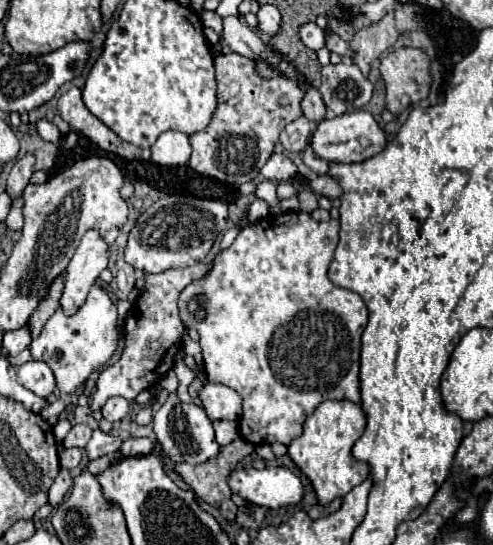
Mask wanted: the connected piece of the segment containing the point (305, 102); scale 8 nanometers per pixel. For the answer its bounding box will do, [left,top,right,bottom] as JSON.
[302,87,326,121]

